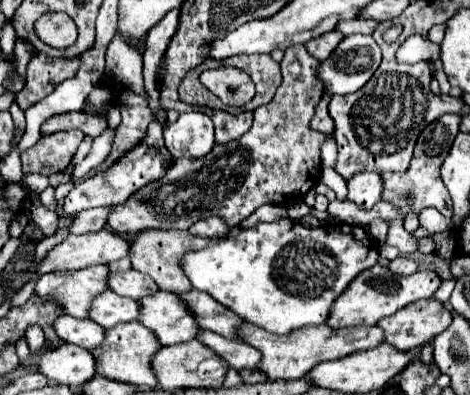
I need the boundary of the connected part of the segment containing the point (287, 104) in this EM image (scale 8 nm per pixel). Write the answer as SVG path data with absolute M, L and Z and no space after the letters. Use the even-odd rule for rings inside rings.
M294 44L286 48L282 66L282 84L278 86L276 96L270 104L256 108L256 118L252 130L236 140L234 144L216 144L210 156L202 160L172 160L170 168L162 178L138 188L124 204L118 204L108 214L106 226L118 234L132 234L142 230L188 230L194 222L210 216L222 216L226 224L232 228L248 218L262 204L286 204L290 200L304 198L308 190L312 190L320 176L320 146L328 138L326 134L314 132L310 128L310 120L314 116L314 108L322 98L322 84L314 80L314 68L320 62L308 56L302 44Z

